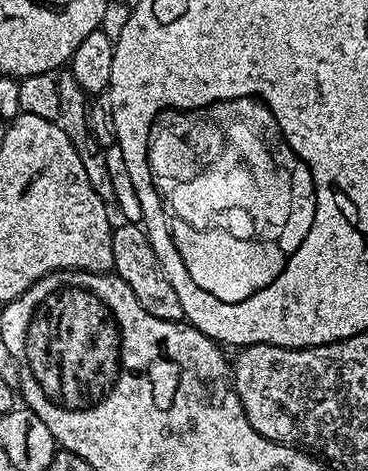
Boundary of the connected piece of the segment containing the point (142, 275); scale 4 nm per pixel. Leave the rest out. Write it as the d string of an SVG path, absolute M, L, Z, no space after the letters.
M127 221L113 226L112 228L112 252L114 261L112 266L114 273L126 285L130 285L130 293L138 297L138 305L150 313L150 317L158 317L162 321L179 323L184 319L182 301L178 301L178 293L174 293L174 285L166 277L162 265L158 261L158 253L154 253L154 245L150 245L148 232L140 223L129 223Z

